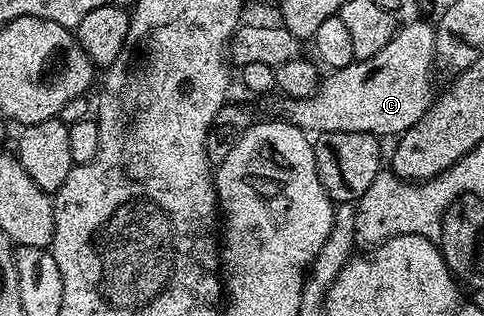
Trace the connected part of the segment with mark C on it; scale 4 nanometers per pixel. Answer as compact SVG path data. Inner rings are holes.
M414 20L395 31L394 37L372 58L355 60L354 63L343 68L333 69L330 77L319 83L318 90L311 96L299 100L283 99L281 115L291 124L302 129L307 134L321 134L324 132L367 132L379 138L391 136L397 138L407 132L424 114L436 99L434 92L434 68L436 57L434 55L434 30L433 23L425 24L422 20Z

